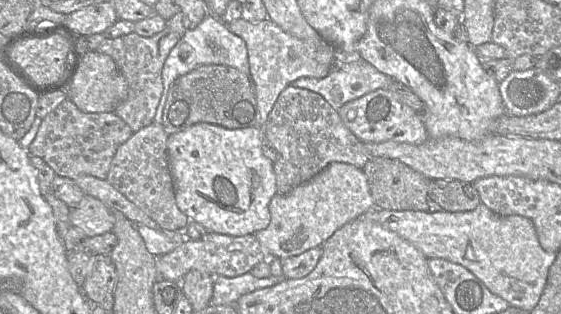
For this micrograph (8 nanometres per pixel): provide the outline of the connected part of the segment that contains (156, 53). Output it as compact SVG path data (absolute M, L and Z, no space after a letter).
M166 27L152 37L143 37L136 32L117 38L105 39L97 51L109 55L128 83L126 99L115 109L114 113L125 121L133 132L154 122L156 110L163 92L162 69L166 58L181 37Z

